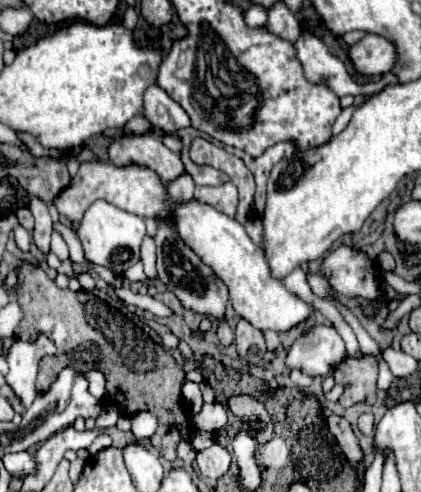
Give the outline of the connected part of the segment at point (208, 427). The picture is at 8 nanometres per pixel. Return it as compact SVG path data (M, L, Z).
M204 403L202 411L198 413L198 429L216 433L218 429L222 429L228 421L226 409L220 403Z

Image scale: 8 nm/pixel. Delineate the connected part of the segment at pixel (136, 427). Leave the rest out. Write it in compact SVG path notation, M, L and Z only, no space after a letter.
M140 411L132 417L132 433L136 439L146 439L146 437L152 437L158 429L158 421L152 413L148 411Z

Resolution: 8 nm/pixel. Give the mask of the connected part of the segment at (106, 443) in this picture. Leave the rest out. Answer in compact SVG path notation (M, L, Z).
M101 433L98 437L94 440L92 445L88 448L90 456L95 455L98 451L106 447L110 447L112 445L111 438L109 435L105 433Z

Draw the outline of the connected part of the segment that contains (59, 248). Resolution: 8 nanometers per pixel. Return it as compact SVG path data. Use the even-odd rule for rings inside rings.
M53 230L51 236L50 251L54 253L60 261L69 259L69 249L62 236Z

